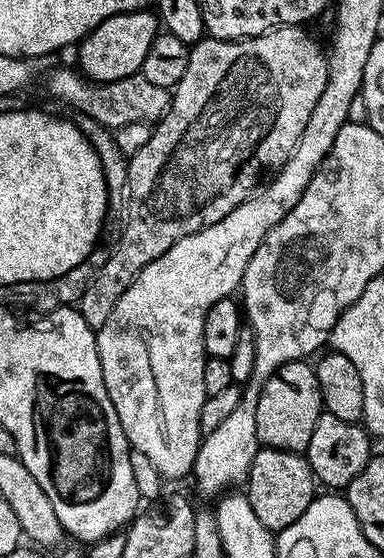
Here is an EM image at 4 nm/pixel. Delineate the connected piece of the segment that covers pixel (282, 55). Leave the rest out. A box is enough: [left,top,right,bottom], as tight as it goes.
[80,26,328,330]

